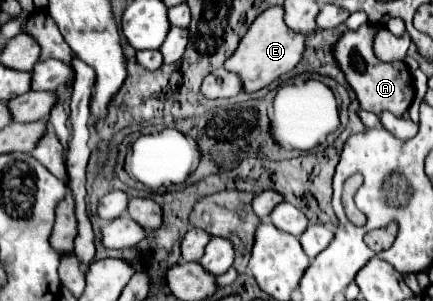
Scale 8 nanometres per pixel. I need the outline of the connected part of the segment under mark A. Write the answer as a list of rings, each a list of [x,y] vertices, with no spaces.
[[[371,22],[363,24],[359,30],[347,30],[341,40],[335,44],[335,58],[341,66],[341,70],[347,76],[347,82],[357,92],[357,100],[363,110],[381,114],[383,110],[403,116],[403,112],[411,106],[415,100],[415,86],[413,76],[405,62],[383,62],[373,52],[373,38],[377,34],[379,26],[371,26]]]

